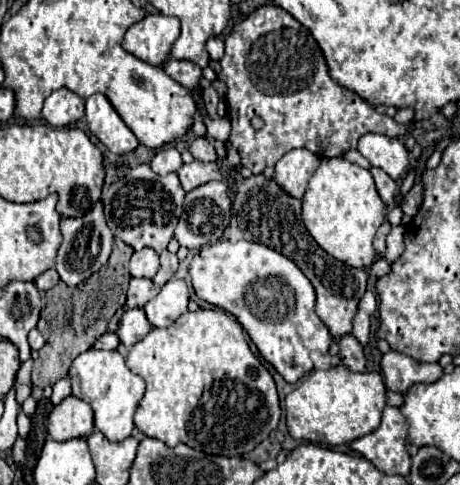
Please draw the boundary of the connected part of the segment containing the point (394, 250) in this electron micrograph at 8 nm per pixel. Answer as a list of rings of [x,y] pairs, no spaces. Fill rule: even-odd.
[[[393,227],[391,229],[391,233],[387,235],[387,251],[385,251],[385,259],[389,261],[389,263],[393,263],[401,253],[403,253],[403,249],[405,249],[405,245],[403,245],[403,227]]]

